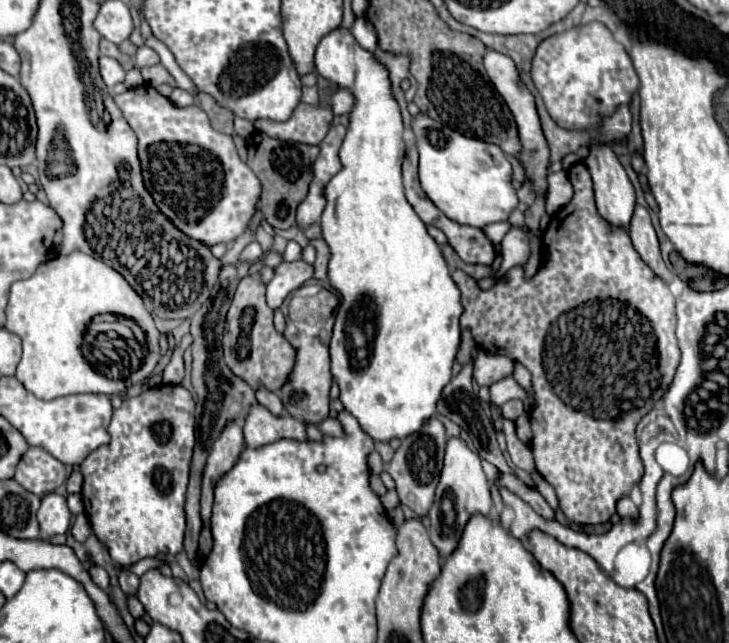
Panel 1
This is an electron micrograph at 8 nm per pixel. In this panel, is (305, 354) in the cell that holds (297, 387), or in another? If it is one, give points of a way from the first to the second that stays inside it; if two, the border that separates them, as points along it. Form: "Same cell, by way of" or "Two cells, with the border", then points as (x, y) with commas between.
Same cell, by way of (303, 371)

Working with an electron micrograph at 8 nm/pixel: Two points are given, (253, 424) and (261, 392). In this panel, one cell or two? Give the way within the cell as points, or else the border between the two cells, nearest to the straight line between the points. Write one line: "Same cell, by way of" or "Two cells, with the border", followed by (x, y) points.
Two cells, with the border (257, 402), (260, 402), (262, 405), (265, 405), (274, 415), (282, 415), (284, 411)

